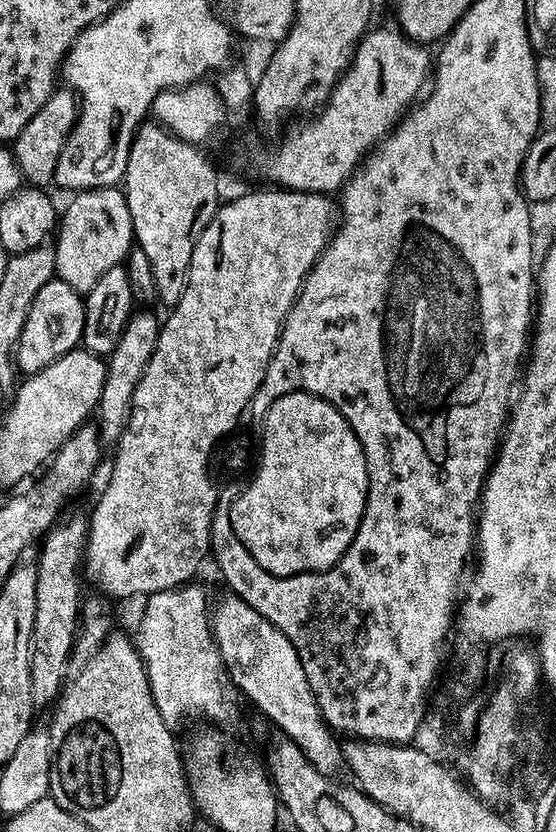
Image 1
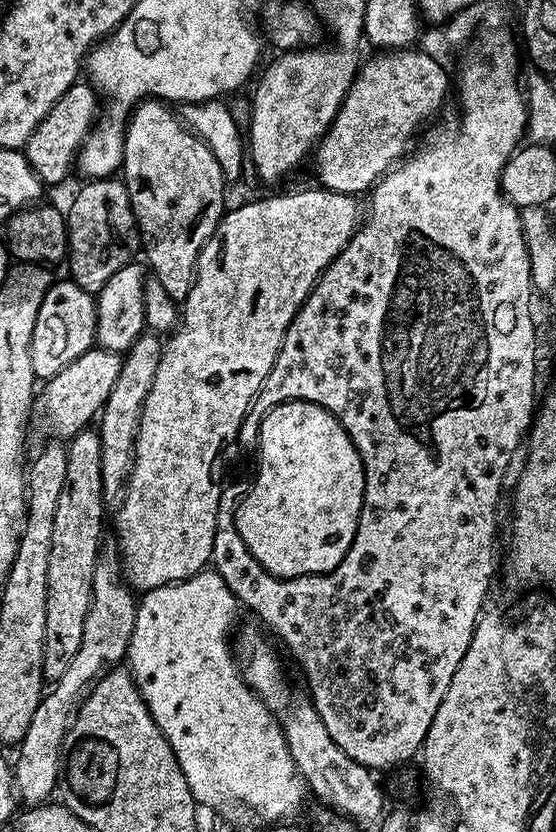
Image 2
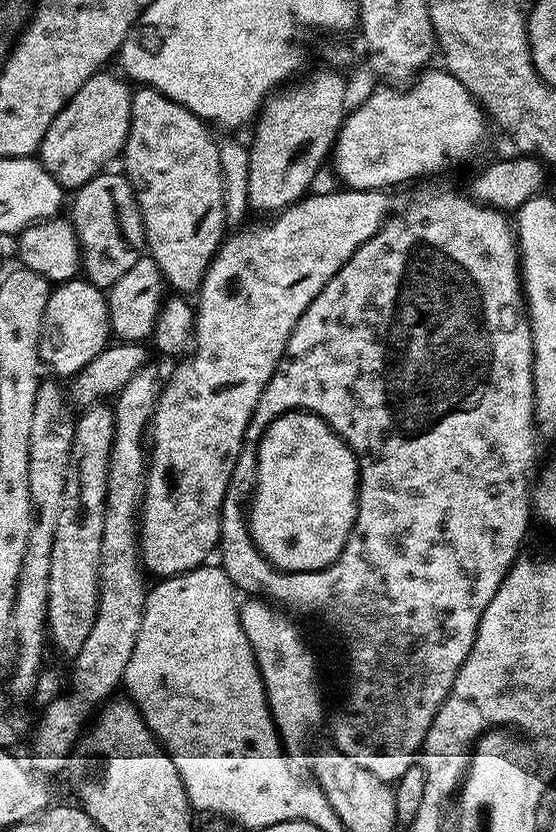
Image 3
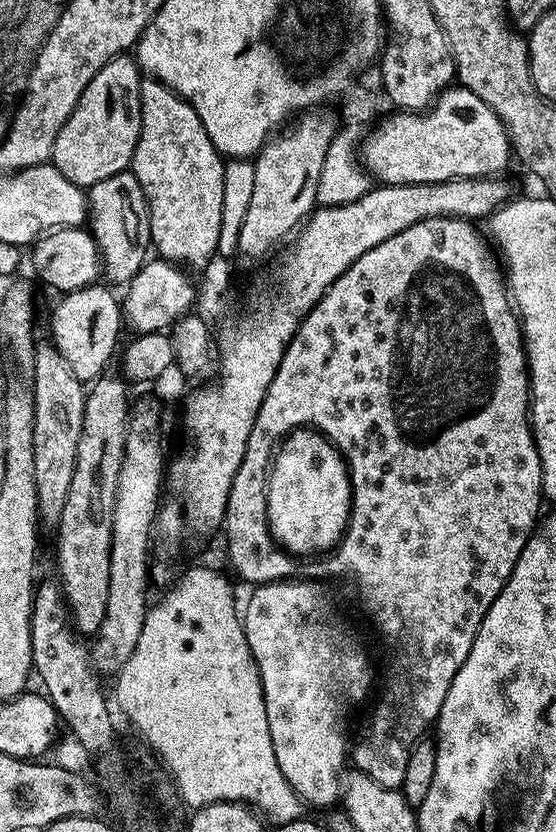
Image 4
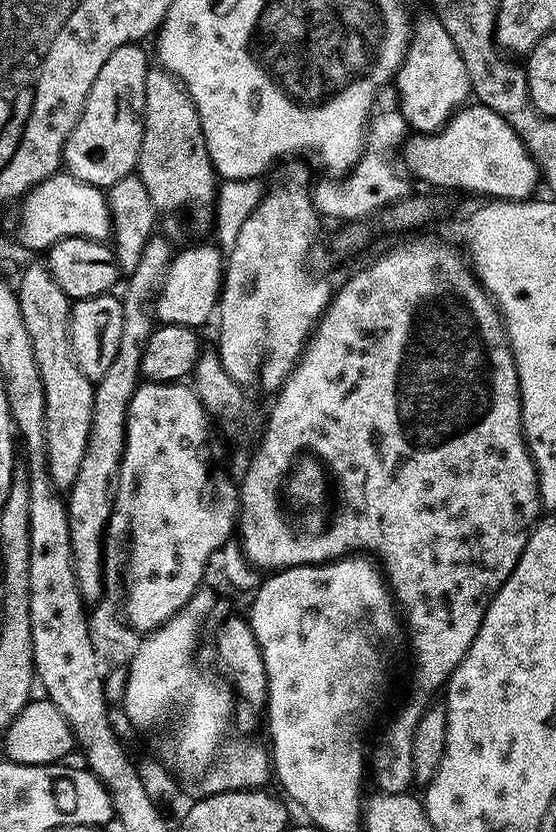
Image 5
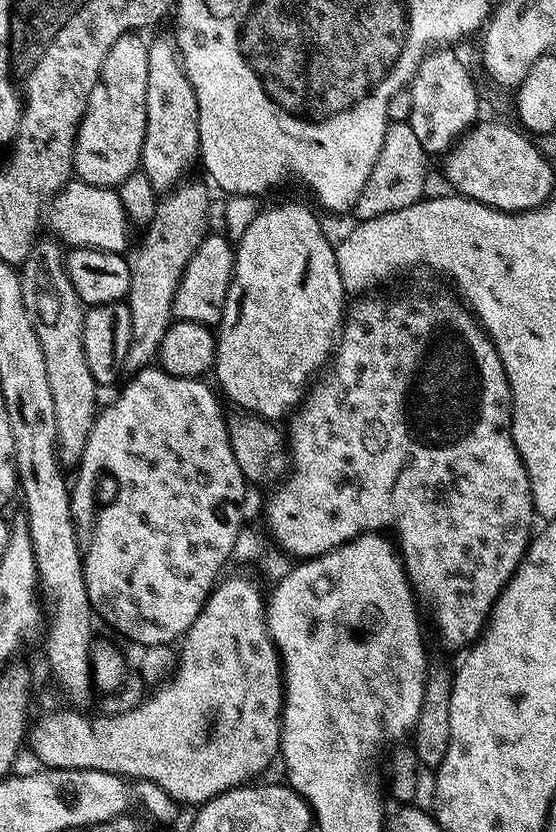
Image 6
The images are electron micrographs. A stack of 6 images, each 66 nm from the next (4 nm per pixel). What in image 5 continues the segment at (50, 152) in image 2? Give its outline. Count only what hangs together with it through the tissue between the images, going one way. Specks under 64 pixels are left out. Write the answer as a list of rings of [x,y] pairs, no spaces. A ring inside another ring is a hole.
[[[139,43],[118,46],[110,58],[106,58],[106,66],[98,70],[98,78],[94,78],[90,94],[84,103],[82,114],[70,134],[64,147],[63,167],[74,178],[84,184],[106,190],[118,182],[118,178],[126,178],[136,172],[136,163],[140,157],[142,134],[144,133],[144,107],[146,106],[146,74],[150,67],[148,56]]]

